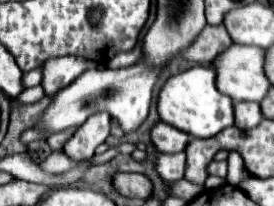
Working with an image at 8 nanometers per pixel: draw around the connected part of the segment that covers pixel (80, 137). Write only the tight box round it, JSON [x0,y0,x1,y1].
[64,114,110,160]

